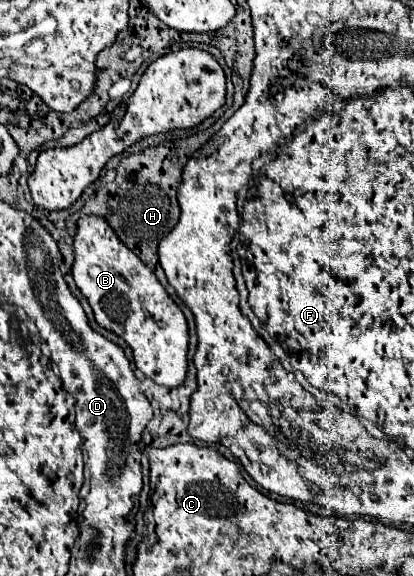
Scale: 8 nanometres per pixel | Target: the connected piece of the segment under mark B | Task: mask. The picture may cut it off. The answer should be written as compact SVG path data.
M83 215L77 221L77 229L73 235L73 255L75 255L75 261L71 265L71 275L79 291L87 297L95 313L95 321L103 329L119 335L131 347L135 365L145 377L165 387L181 385L187 375L187 345L189 345L187 321L183 311L177 307L177 303L157 281L155 273L127 245L119 241L111 225L99 215Z

